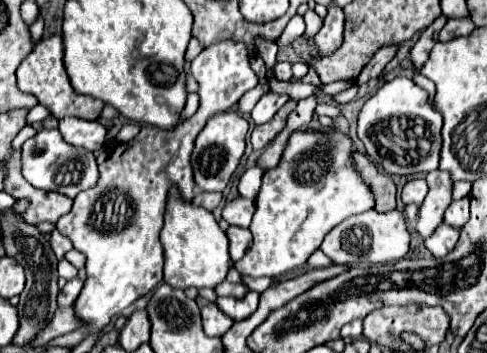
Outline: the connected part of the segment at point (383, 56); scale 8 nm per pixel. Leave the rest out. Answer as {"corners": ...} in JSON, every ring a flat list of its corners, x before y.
{"corners":[[385,46,385,48,379,48,379,50,375,52,375,56,369,60,369,64,363,68,363,72,359,74,357,82,359,82,359,84,365,84,367,80,381,76,383,68,389,64,389,60,393,60,393,56,397,54,397,50,399,50,399,46]]}

